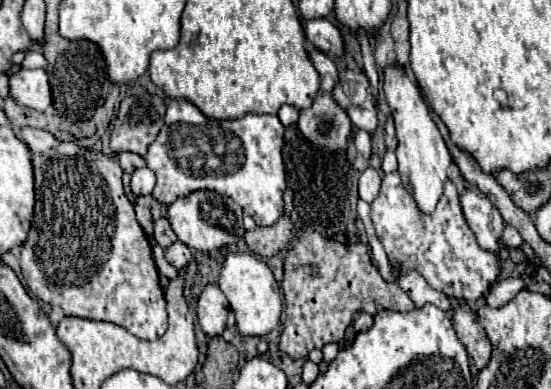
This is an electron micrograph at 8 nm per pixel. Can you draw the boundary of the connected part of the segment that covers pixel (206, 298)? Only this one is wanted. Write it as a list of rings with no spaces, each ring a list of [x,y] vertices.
[[[208,284],[198,300],[198,322],[208,338],[220,336],[226,328],[228,302],[222,290],[214,284]]]

